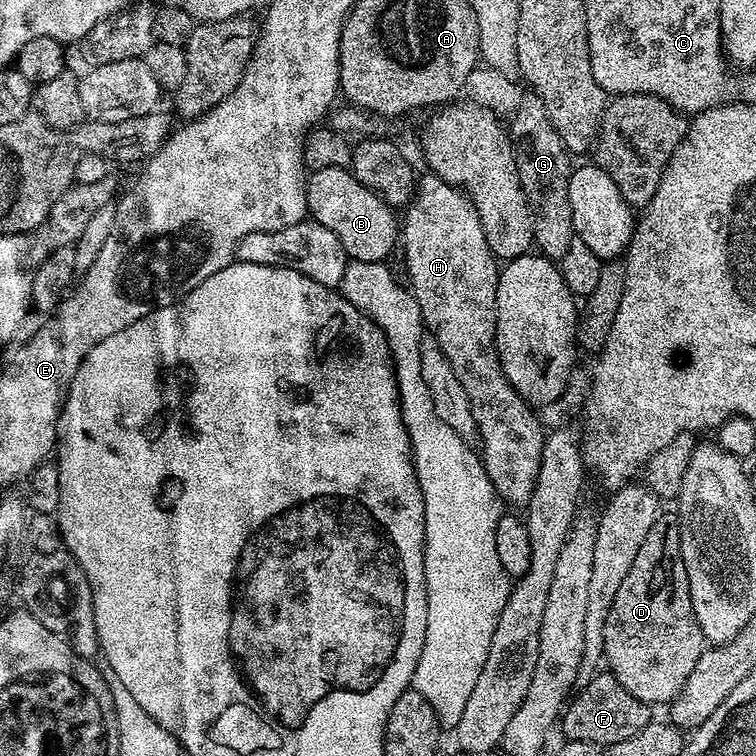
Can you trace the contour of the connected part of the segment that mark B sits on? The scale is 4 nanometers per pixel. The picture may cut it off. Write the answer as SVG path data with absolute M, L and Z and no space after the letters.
M331 168L330 170L318 170L307 177L308 185L308 210L311 219L316 220L326 230L332 231L338 242L346 250L349 260L358 262L384 262L393 255L398 244L398 216L394 209L387 204L374 190L362 186L358 178L353 176L348 168Z

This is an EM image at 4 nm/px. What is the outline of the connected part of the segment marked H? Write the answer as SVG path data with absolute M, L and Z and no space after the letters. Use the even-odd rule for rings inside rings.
M424 174L419 177L404 214L402 255L408 267L410 291L420 307L425 329L438 342L442 354L450 358L450 366L454 366L454 374L458 374L470 398L470 410L474 410L474 422L480 431L478 448L482 453L486 474L505 505L527 505L538 482L546 428L540 425L536 417L539 415L532 405L521 398L514 386L510 386L500 365L500 355L496 349L496 287L500 274L498 261L486 242L486 234L482 234L478 212L474 210L467 192L446 183L442 178Z

